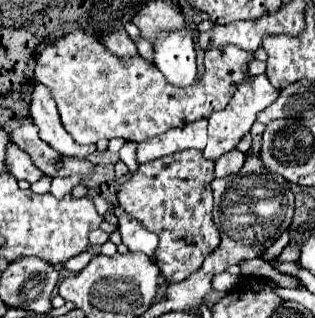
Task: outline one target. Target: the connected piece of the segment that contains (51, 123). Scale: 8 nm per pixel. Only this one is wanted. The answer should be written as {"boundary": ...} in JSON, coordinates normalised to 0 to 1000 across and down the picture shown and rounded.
{"boundary":[[[133,264],[108,270],[95,327],[102,327],[102,377],[127,403],[127,434],[140,447],[152,447],[171,472],[184,472],[190,484],[248,491],[248,497],[273,497],[279,484],[292,484],[305,472],[298,453],[286,453],[286,459],[241,453],[235,434],[222,434],[222,421],[210,421],[210,409],[197,409],[178,321],[146,270],[133,270]]]}

